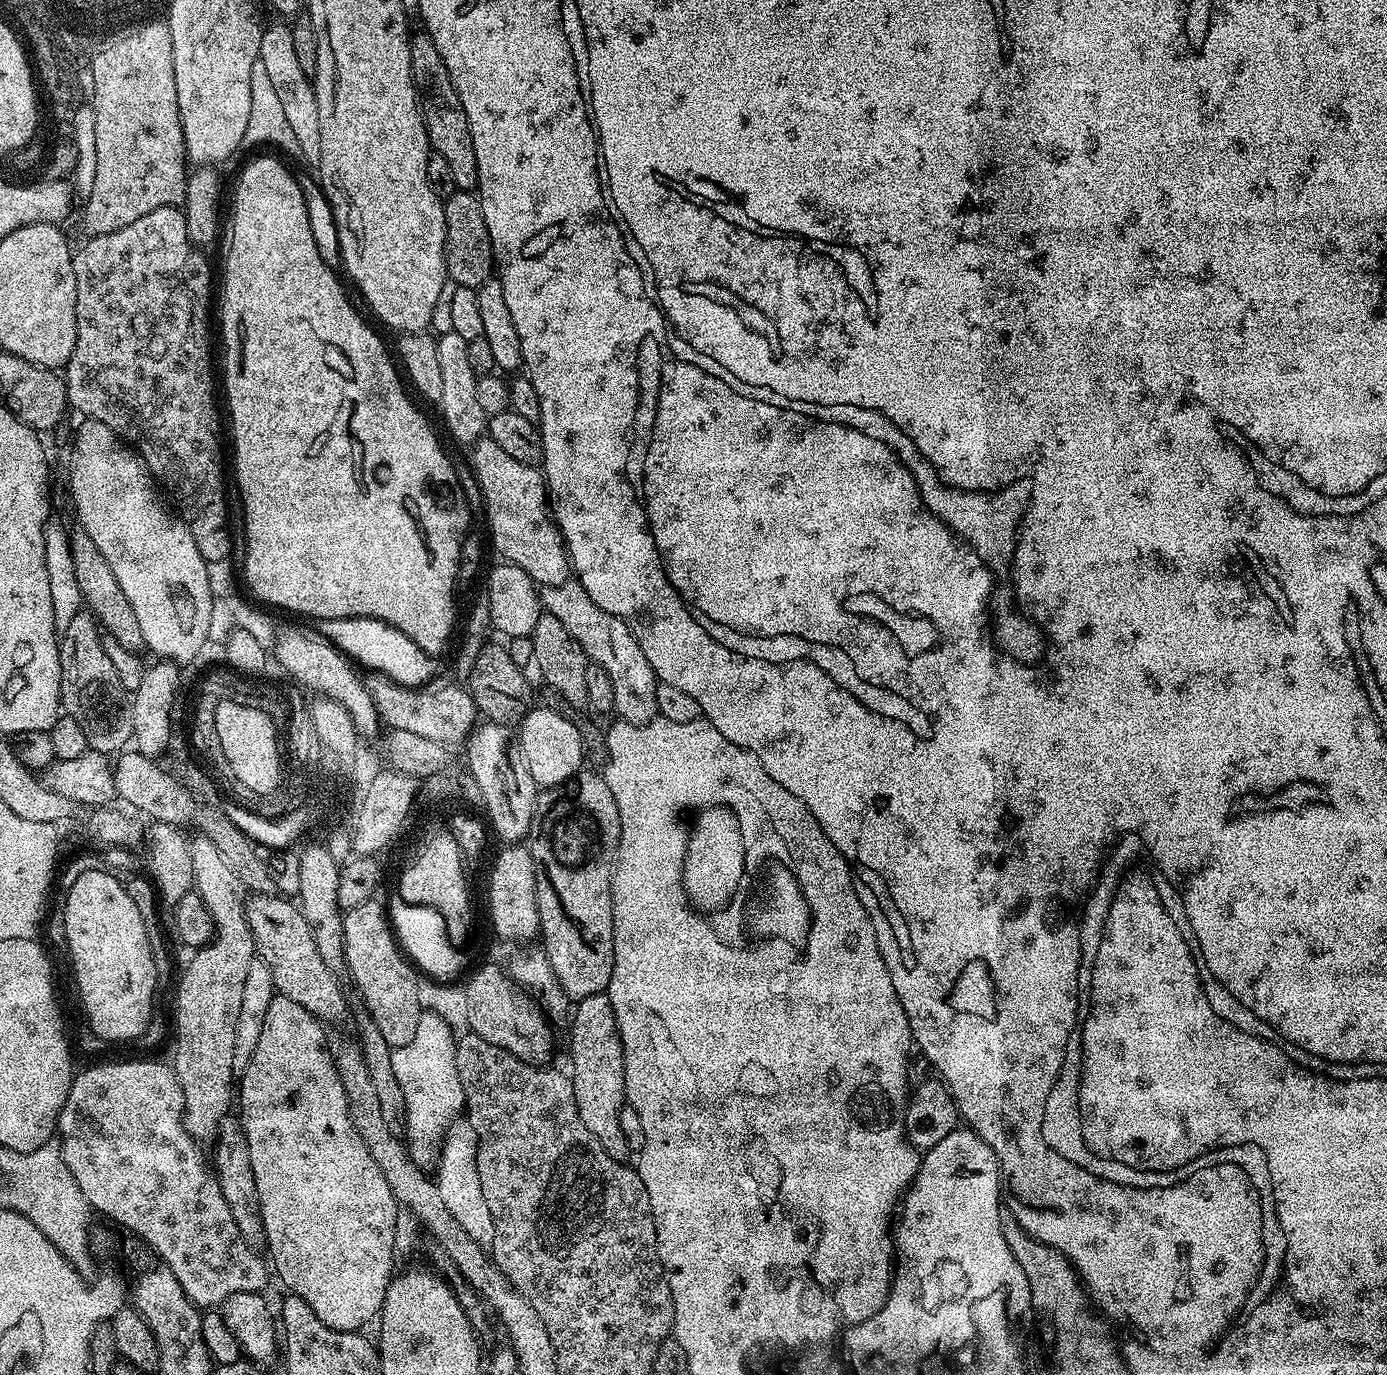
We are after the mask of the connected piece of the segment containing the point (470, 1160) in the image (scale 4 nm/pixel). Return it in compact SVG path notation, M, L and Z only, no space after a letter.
M456 1118L449 1123L438 1163L434 1168L434 1179L438 1194L442 1194L442 1202L446 1202L446 1210L454 1214L456 1221L462 1225L462 1230L466 1230L466 1234L470 1234L470 1238L474 1238L478 1246L491 1249L496 1233L494 1214L490 1214L490 1206L486 1206L486 1194L482 1194L482 1178L478 1178L476 1161L476 1135L467 1118Z

